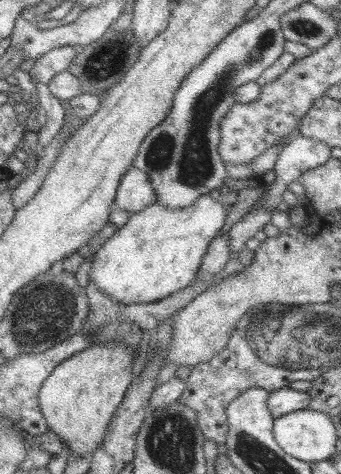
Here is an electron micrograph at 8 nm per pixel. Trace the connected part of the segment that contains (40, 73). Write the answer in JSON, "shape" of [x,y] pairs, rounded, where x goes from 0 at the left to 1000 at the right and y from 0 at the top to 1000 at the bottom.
{"shape":[[[220,97],[161,99],[103,124],[94,146],[85,146],[79,156],[91,171],[135,177],[164,154],[196,148],[214,120],[220,120]]]}

